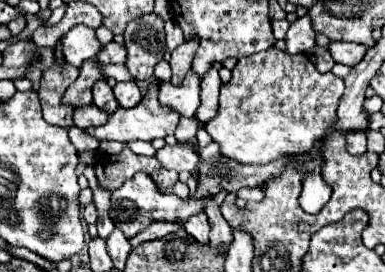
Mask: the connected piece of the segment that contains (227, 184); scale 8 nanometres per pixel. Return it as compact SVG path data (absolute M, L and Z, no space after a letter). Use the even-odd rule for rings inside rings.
M215 142L201 148L201 156L205 166L201 166L201 186L197 186L195 198L201 198L201 194L217 194L219 190L237 192L245 186L257 188L265 178L281 174L285 162L289 160L281 158L267 166L241 166L237 162L221 158Z

